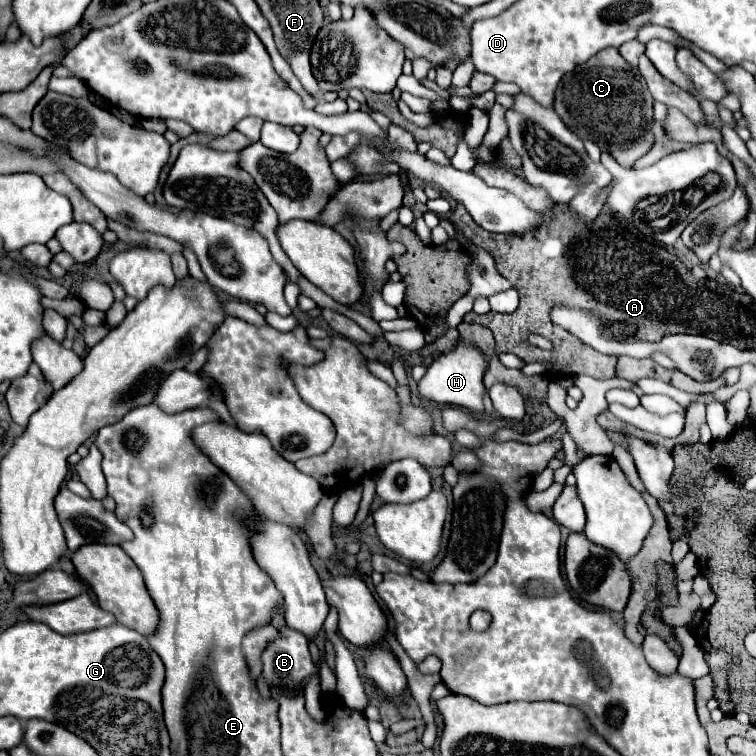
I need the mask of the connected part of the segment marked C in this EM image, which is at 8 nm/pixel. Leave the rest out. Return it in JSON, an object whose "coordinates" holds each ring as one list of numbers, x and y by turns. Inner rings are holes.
{"coordinates":[[608,47,596,53,592,61,586,61,562,77,556,89,554,109,580,139,588,139,592,133,592,139,602,151,612,153,622,167,632,167,652,145,652,103,654,99,638,67,628,65,616,47]]}

